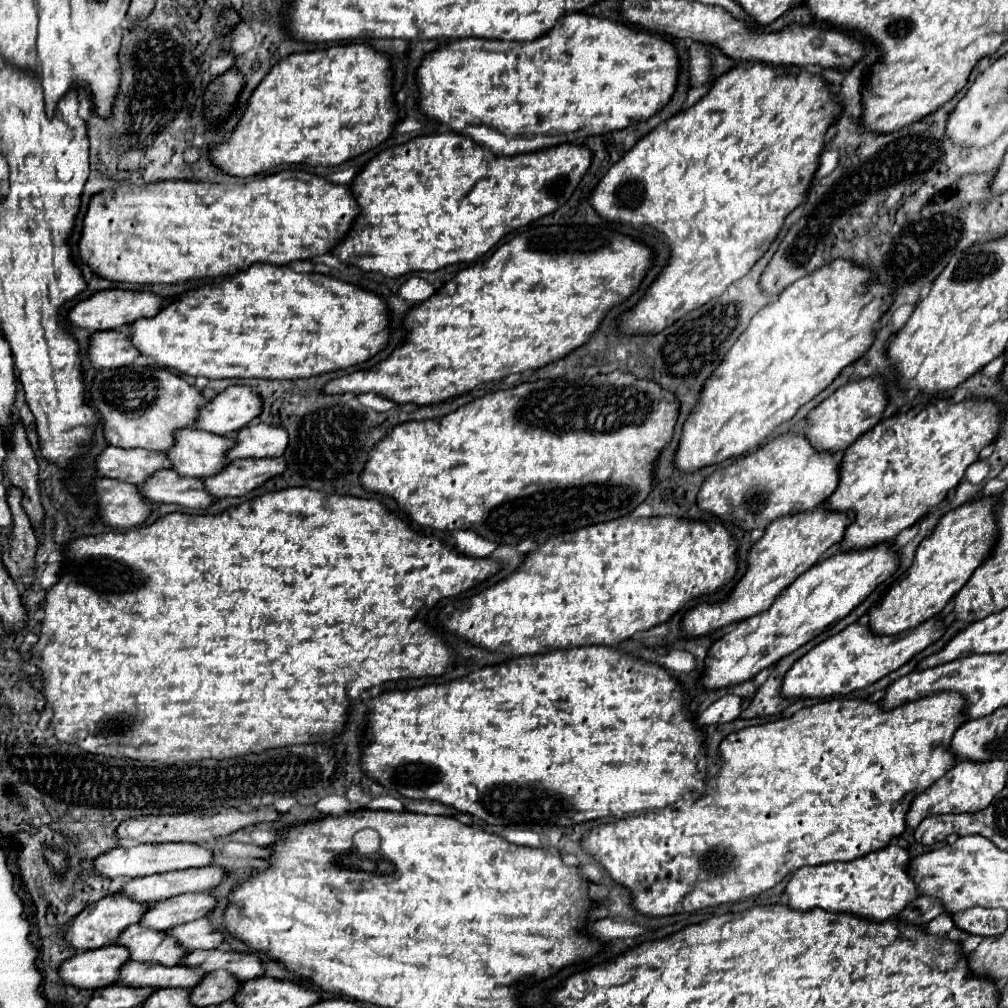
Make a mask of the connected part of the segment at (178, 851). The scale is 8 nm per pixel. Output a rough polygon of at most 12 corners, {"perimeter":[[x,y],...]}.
{"perimeter":[[139,844],[103,854],[101,876],[149,876],[203,868],[199,844]]}

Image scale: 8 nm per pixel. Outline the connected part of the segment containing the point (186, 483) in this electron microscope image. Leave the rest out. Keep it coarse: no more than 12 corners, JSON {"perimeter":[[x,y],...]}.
{"perimeter":[[159,470],[139,488],[145,498],[209,508],[203,480]]}

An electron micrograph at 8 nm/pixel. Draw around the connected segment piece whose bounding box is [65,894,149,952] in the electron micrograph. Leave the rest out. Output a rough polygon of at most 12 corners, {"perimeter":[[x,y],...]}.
{"perimeter":[[109,894],[89,904],[65,940],[87,952],[117,942],[149,906]]}

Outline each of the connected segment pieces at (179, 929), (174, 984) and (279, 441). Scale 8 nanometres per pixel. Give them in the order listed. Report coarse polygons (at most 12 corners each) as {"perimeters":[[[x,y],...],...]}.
{"perimeters":[[[207,918],[169,932],[183,948],[219,948],[223,934]],[[127,962],[119,984],[191,988],[203,972],[187,966]],[[267,424],[237,432],[229,460],[283,456],[287,432]]]}

